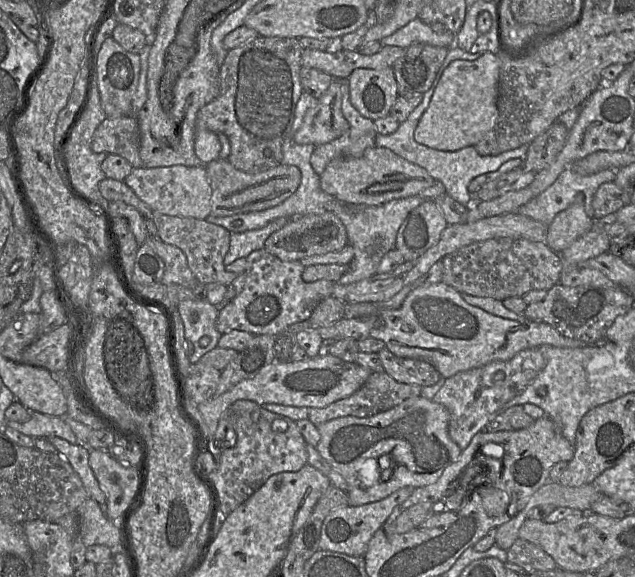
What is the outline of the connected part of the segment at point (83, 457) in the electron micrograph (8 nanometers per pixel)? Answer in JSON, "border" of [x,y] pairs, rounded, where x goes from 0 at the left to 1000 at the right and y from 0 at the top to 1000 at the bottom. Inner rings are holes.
{"border":[[[79,757],[76,763],[123,821],[142,863],[156,873],[167,872],[167,856],[157,846],[157,841],[142,809],[142,778],[135,769],[115,771],[93,757]]]}

